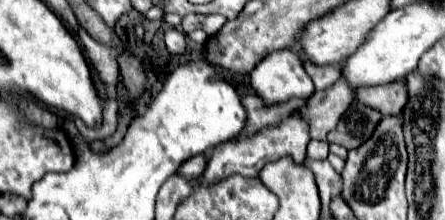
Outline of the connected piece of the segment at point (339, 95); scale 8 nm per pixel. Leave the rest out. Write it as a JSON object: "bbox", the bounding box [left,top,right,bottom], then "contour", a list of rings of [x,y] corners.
{"bbox":[295,77,353,139],"contour":[[[341,77],[335,85],[315,91],[303,109],[297,109],[295,113],[303,117],[309,125],[311,139],[325,139],[325,135],[335,129],[339,117],[345,113],[345,109],[353,103],[353,89],[351,85]]]}

